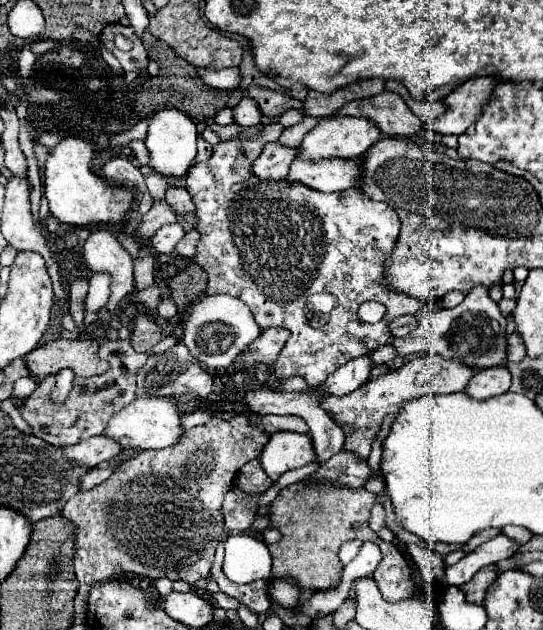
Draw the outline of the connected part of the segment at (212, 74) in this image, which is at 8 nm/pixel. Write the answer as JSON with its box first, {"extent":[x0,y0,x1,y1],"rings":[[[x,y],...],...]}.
{"extent":[197,67,241,89],"rings":[[[229,67],[229,69],[197,69],[199,79],[215,89],[235,89],[237,83],[241,81],[239,69]]]}

